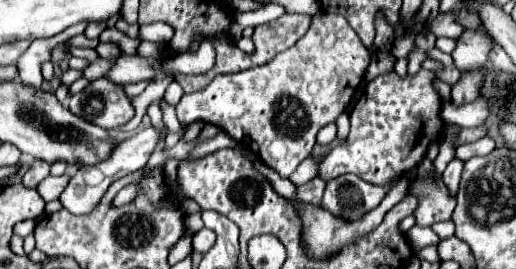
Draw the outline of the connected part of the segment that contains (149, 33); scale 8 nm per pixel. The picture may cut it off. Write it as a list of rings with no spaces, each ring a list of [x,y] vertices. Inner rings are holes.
[[[151,23],[139,27],[139,41],[155,41],[155,43],[167,43],[173,37],[173,29],[167,23]]]

